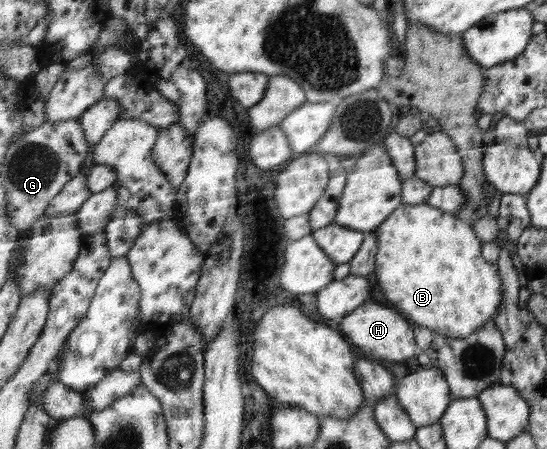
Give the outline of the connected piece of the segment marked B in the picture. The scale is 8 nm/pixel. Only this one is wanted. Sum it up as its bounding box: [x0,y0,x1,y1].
[375,202,504,339]

